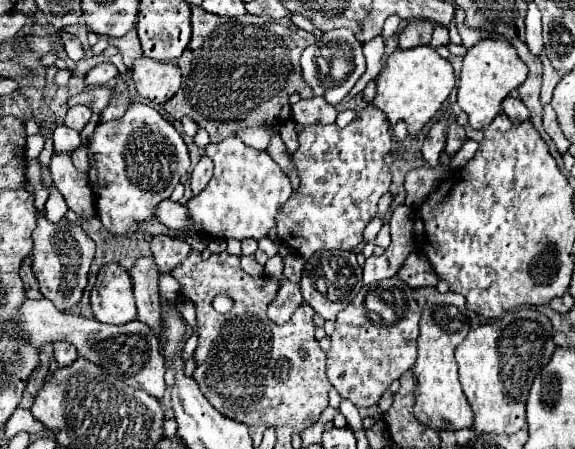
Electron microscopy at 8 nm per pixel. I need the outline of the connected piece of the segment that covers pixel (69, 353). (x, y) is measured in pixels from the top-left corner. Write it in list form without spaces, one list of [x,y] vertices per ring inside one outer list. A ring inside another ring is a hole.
[[[56,342],[54,358],[56,358],[58,366],[68,366],[78,358],[78,350],[74,350],[74,344],[70,344],[70,342]]]

